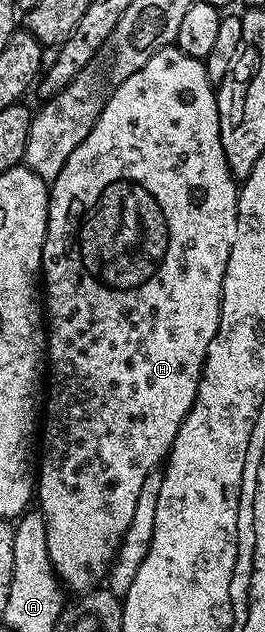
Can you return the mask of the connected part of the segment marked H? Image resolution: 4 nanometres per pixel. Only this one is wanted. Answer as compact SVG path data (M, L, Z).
M168 47L157 51L157 55L153 55L145 67L141 67L141 71L133 71L133 75L114 87L116 89L104 100L103 110L95 120L93 131L89 131L77 151L69 155L61 175L50 182L49 200L45 205L41 281L45 286L45 295L47 291L45 357L49 369L51 365L51 386L47 389L47 395L45 391L47 422L41 425L43 462L39 465L37 478L37 505L39 501L38 508L47 525L52 567L59 581L68 590L71 588L75 595L96 588L106 578L121 539L125 531L129 531L133 510L137 508L137 495L141 495L141 483L145 483L145 479L164 464L185 415L193 407L209 343L213 343L213 335L217 335L225 267L229 263L229 251L237 231L239 214L240 186L237 178L229 171L229 163L221 147L217 89L209 79L206 64L198 57L185 55L185 51L177 47Z

